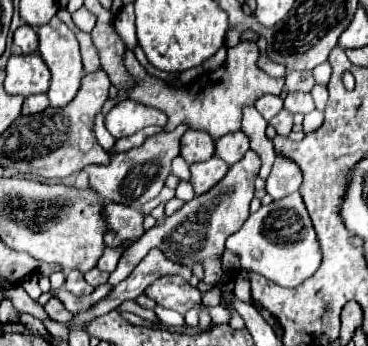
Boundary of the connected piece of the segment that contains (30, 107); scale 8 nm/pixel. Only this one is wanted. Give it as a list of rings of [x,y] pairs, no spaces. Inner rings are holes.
[[[42,93],[42,95],[30,95],[26,101],[24,101],[24,107],[22,107],[22,113],[24,115],[34,115],[34,113],[40,113],[48,107],[48,97]]]

